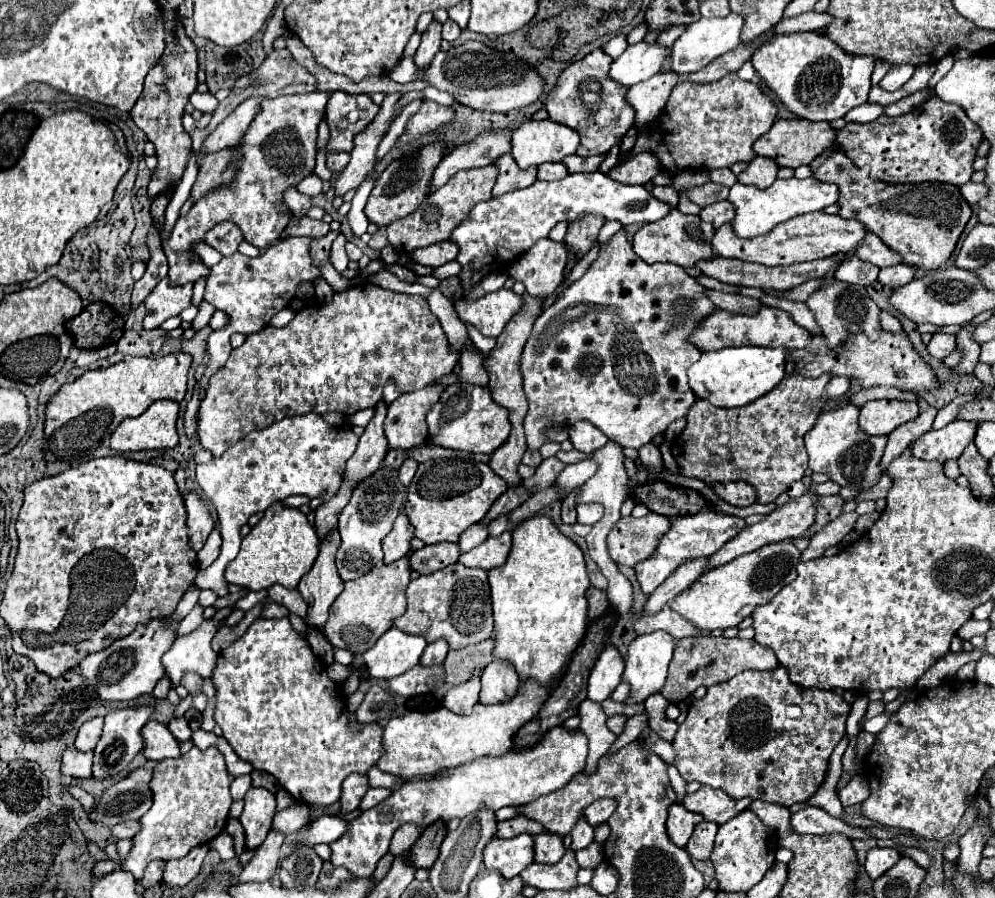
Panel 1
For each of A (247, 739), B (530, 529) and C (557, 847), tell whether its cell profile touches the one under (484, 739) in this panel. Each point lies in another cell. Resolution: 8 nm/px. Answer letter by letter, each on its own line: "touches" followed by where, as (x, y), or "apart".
A: touches (382, 745)
B: touches (538, 680)
C: apart

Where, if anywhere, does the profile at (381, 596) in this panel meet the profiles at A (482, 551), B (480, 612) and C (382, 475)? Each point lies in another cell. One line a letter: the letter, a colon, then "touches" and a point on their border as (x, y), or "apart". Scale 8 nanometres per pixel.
A: apart
B: touches (405, 602)
C: touches (365, 573)

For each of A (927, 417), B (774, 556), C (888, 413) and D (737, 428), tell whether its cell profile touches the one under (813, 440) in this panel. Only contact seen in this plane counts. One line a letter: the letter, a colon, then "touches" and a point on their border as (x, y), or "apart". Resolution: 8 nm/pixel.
A: touches (882, 455)
B: apart
C: touches (864, 430)
D: touches (804, 436)

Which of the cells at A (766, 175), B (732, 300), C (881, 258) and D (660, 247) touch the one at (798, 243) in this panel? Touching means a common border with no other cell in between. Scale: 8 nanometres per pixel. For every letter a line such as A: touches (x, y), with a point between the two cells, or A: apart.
A: apart
B: apart
C: touches (861, 243)
D: touches (711, 245)

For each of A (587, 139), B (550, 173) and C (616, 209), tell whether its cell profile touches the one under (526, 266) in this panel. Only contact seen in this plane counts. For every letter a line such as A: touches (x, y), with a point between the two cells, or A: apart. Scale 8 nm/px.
A: apart
B: apart
C: touches (525, 251)

